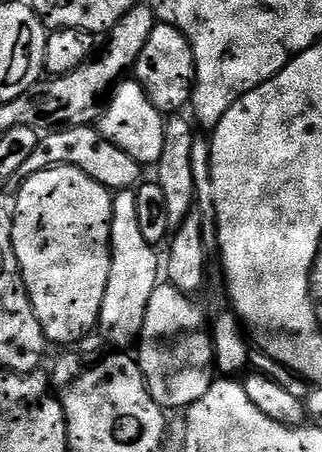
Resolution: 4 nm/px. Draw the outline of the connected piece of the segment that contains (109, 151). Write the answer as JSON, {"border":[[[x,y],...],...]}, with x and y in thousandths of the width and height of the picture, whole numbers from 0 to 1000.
{"border":[[[227,274],[189,281],[183,288],[161,288],[146,303],[127,308],[124,321],[81,350],[81,358],[56,374],[65,392],[84,394],[118,385],[134,372],[168,372],[180,363],[217,363],[224,369],[255,376],[270,389],[292,392],[320,416],[370,420],[379,416],[419,418],[438,405],[441,365],[391,332],[379,332],[332,308],[311,292],[307,281],[280,274]]]}

